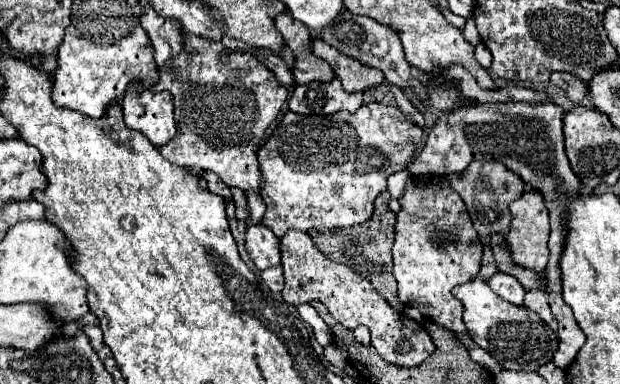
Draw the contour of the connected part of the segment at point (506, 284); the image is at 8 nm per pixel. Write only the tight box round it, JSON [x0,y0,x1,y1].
[487,272,525,306]

